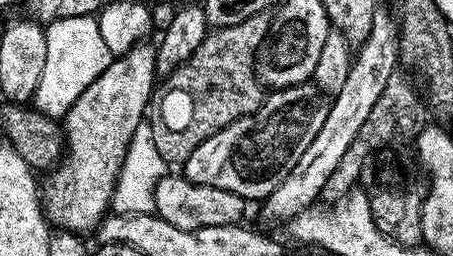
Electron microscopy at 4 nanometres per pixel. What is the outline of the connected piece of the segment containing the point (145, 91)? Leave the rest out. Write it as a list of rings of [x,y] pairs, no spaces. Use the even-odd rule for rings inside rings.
[[[142,41],[136,43],[126,55],[114,58],[107,69],[103,69],[103,73],[99,73],[99,77],[95,77],[95,81],[91,81],[91,85],[87,85],[87,89],[83,89],[83,93],[79,93],[79,97],[71,105],[71,109],[65,116],[63,116],[63,134],[65,137],[64,155],[60,160],[57,172],[49,179],[49,184],[44,184],[43,187],[43,210],[47,216],[48,222],[52,224],[54,228],[62,231],[72,231],[74,233],[86,233],[85,231],[92,232],[98,228],[102,219],[106,217],[107,212],[110,210],[110,203],[113,197],[113,190],[116,187],[116,179],[119,177],[120,167],[123,165],[125,154],[127,153],[128,146],[131,143],[131,137],[135,134],[136,126],[146,118],[145,106],[150,103],[154,98],[153,95],[153,82],[158,82],[159,76],[157,74],[157,48],[152,42]]]

